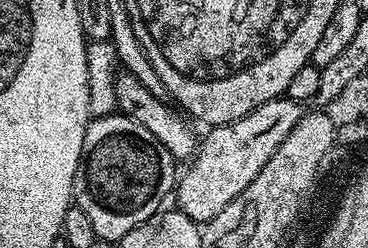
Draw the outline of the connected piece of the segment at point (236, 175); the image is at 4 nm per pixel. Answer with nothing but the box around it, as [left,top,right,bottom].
[174,98,302,225]

